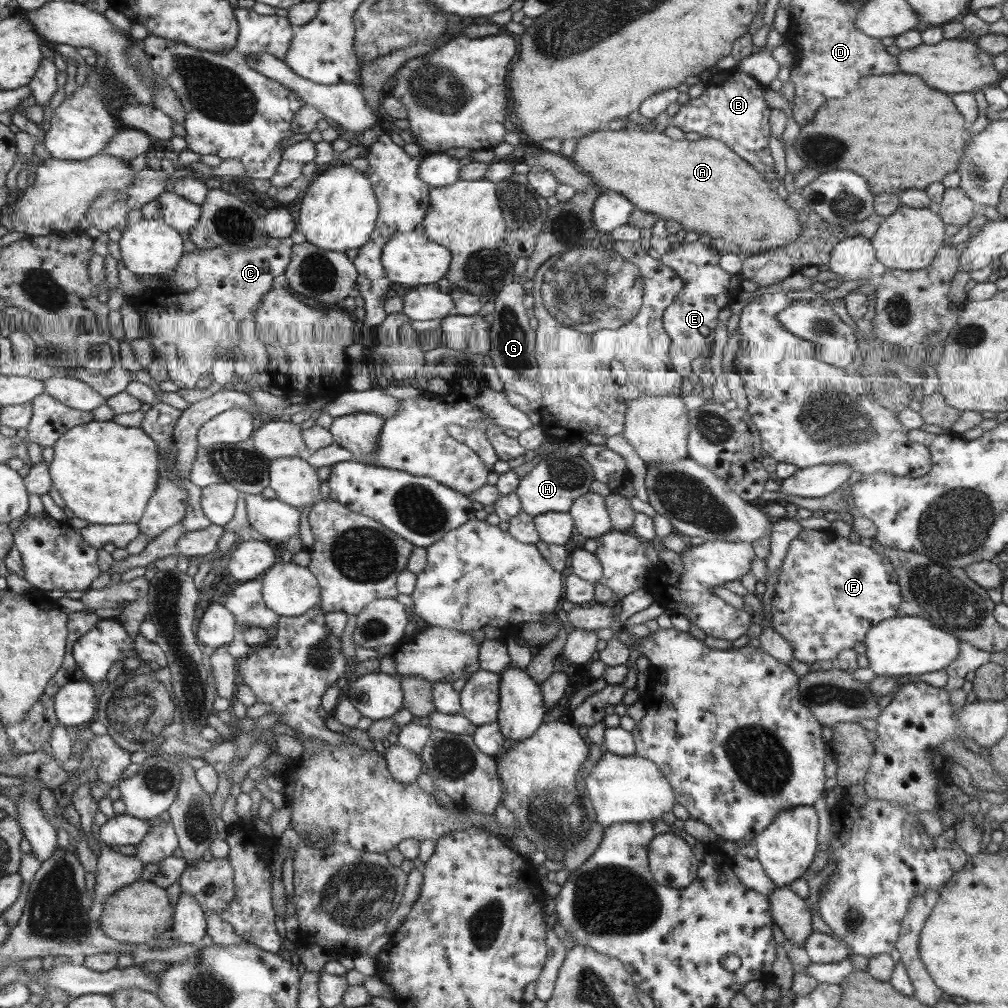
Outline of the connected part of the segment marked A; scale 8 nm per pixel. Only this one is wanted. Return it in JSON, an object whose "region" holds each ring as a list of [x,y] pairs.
{"region":[[[602,127],[577,140],[570,158],[600,191],[619,193],[627,198],[634,209],[665,221],[673,220],[685,232],[708,234],[710,238],[723,238],[725,242],[737,244],[741,252],[746,252],[748,256],[790,243],[798,238],[798,232],[801,231],[795,210],[787,206],[785,200],[779,200],[759,176],[758,170],[723,145],[723,141],[706,137],[695,141],[670,140],[663,133],[641,131],[639,127],[627,130]]]}

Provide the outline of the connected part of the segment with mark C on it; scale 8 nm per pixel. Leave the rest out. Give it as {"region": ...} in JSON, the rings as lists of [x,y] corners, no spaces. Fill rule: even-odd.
{"region":[[[289,237],[268,239],[259,246],[249,250],[224,251],[221,247],[183,252],[171,272],[160,275],[161,286],[154,290],[145,289],[139,296],[129,298],[139,315],[142,338],[150,344],[153,360],[161,361],[168,372],[168,380],[177,388],[191,390],[201,377],[209,376],[210,368],[217,358],[217,350],[226,350],[227,358],[236,361],[234,348],[239,342],[241,324],[248,324],[255,311],[262,306],[262,298],[271,291],[271,278],[283,274],[292,254]]]}

